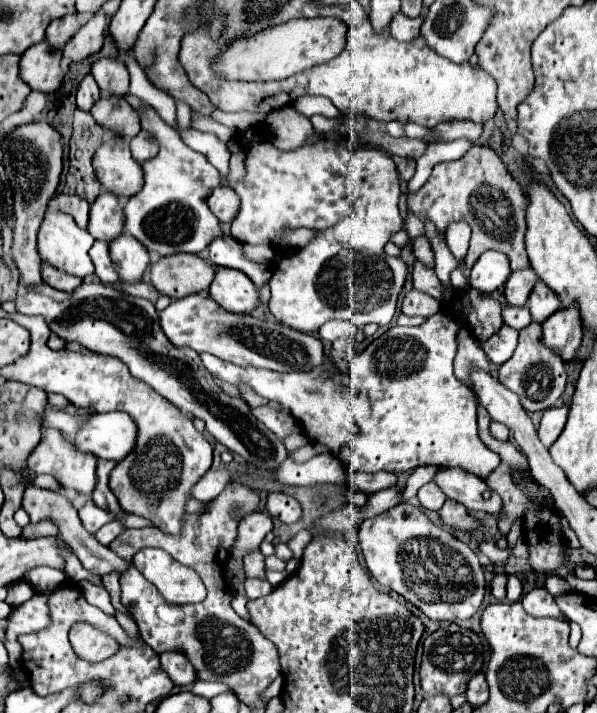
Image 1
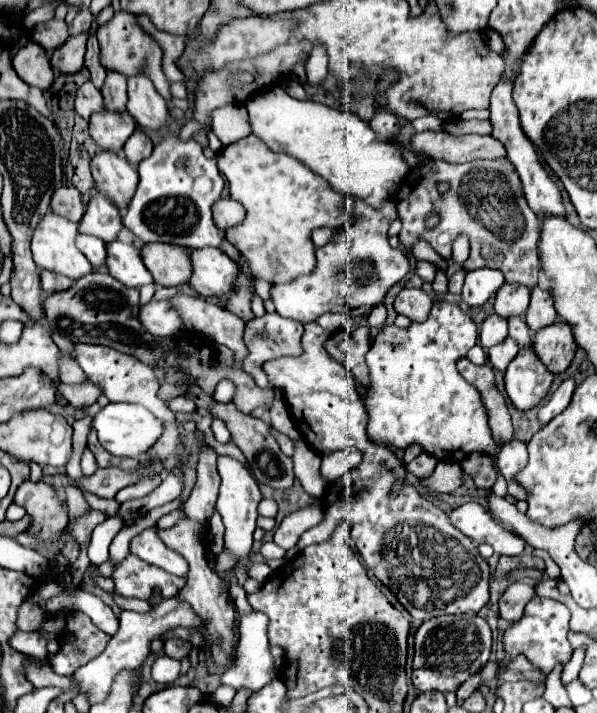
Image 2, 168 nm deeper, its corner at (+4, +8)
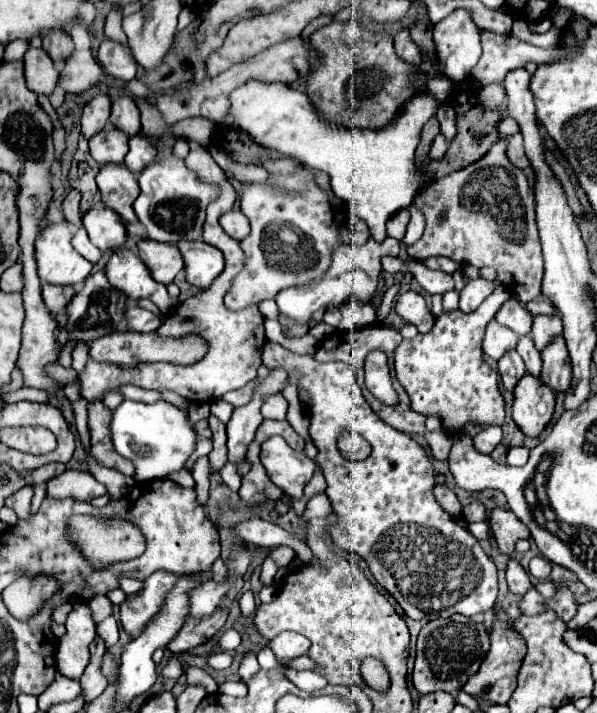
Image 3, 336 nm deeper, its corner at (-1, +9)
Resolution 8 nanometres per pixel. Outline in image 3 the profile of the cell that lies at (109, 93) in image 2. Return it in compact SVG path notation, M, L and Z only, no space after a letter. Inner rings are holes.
M116 95L112 99L112 115L110 115L110 123L128 133L130 137L136 135L140 131L140 111L136 107L136 103L126 97L126 95Z

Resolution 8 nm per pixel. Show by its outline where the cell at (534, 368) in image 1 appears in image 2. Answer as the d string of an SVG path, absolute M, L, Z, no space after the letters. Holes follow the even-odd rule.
M519 352L505 372L505 390L511 404L527 412L535 408L549 392L553 374L529 352Z

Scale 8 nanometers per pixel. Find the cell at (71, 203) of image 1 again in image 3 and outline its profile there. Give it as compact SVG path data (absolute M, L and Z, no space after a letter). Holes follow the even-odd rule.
M72 189L68 195L66 195L66 199L64 199L64 203L62 203L62 209L64 209L64 217L66 217L66 221L70 221L70 223L74 223L74 225L82 225L82 215L80 215L80 191L76 191L76 189Z

